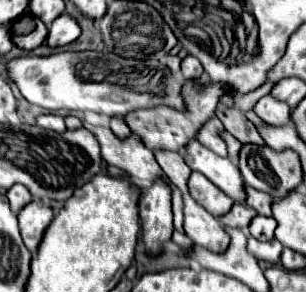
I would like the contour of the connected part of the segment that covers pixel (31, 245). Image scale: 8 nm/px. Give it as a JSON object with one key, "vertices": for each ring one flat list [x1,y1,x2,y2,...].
{"vertices":[[31,202,19,212,17,218,19,218,23,242,29,248,29,252,35,256,43,240,43,234,53,220,53,210,51,206,41,206,41,202]]}

